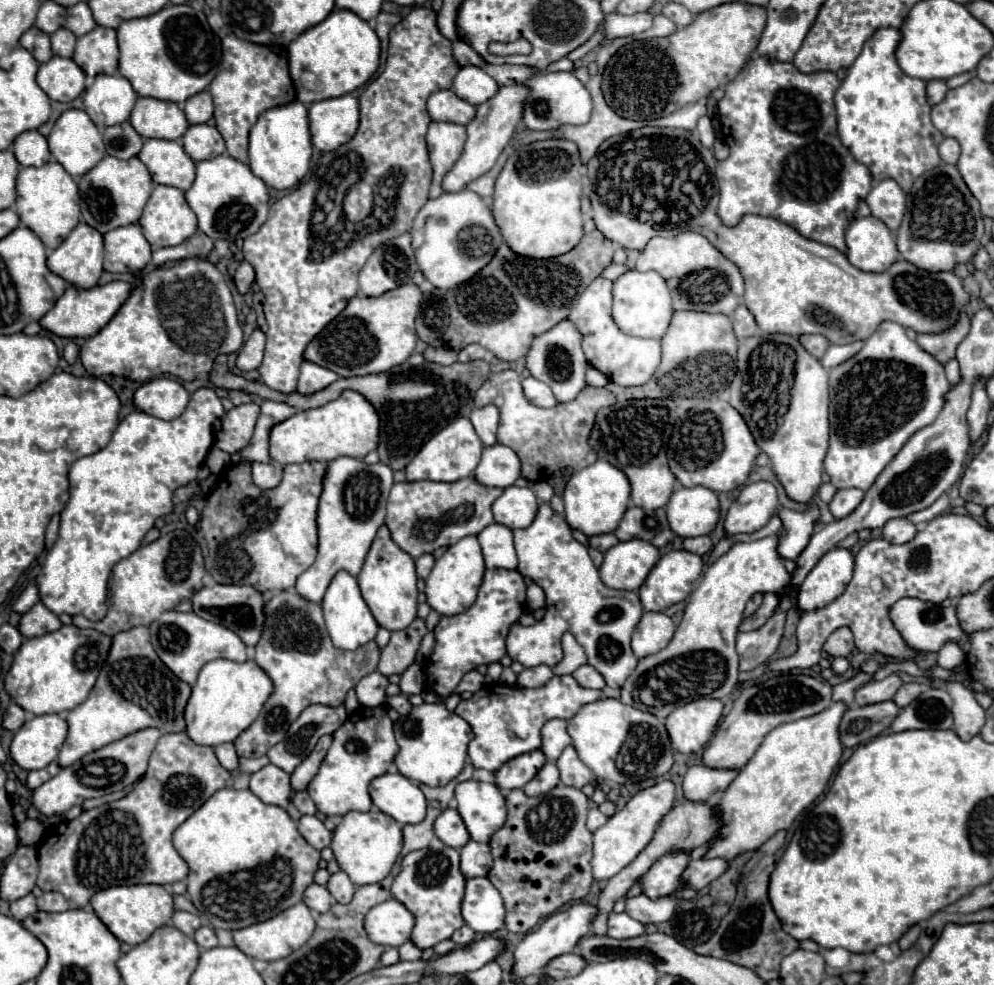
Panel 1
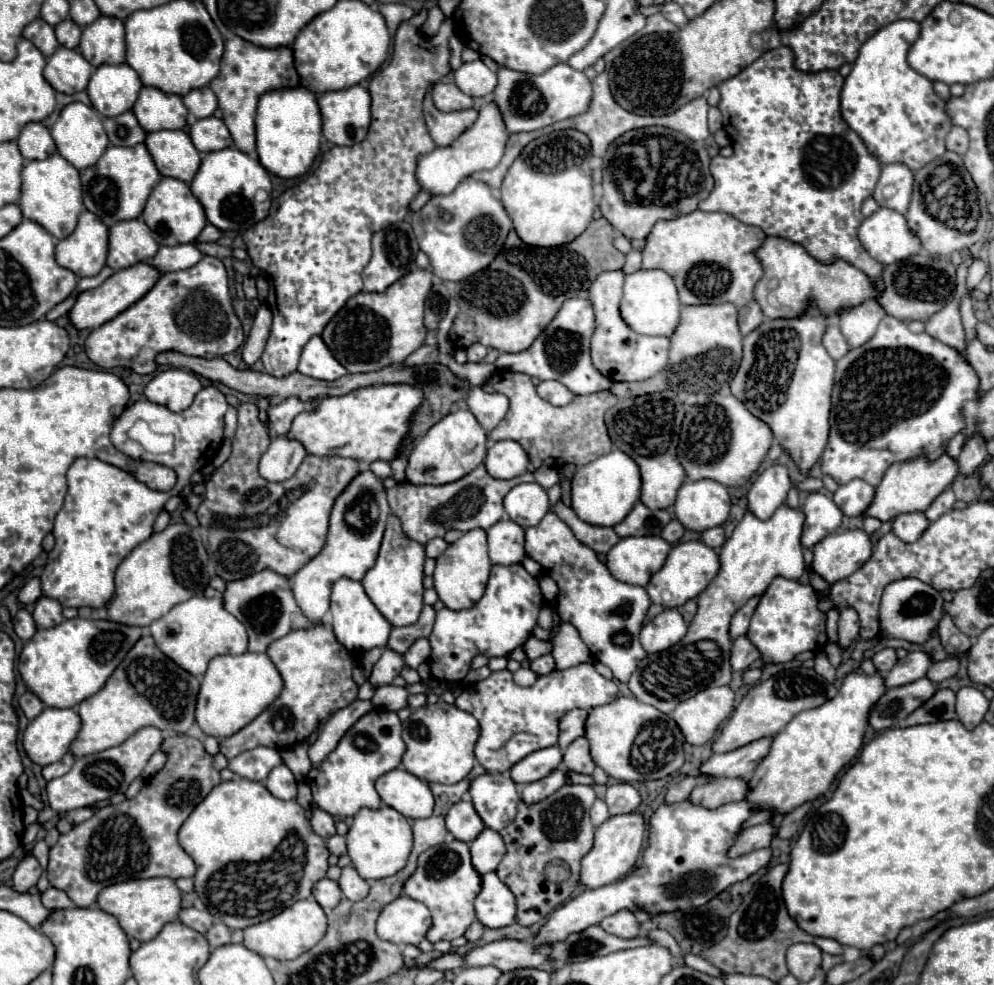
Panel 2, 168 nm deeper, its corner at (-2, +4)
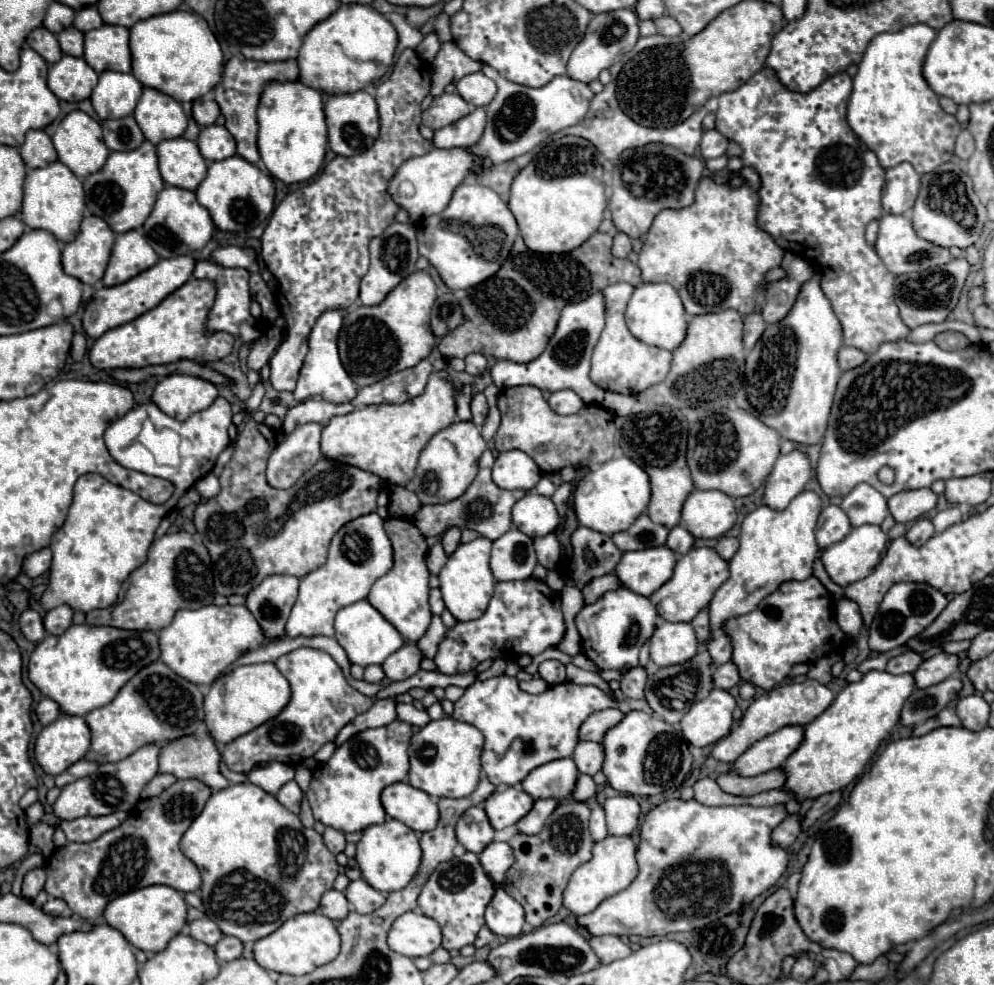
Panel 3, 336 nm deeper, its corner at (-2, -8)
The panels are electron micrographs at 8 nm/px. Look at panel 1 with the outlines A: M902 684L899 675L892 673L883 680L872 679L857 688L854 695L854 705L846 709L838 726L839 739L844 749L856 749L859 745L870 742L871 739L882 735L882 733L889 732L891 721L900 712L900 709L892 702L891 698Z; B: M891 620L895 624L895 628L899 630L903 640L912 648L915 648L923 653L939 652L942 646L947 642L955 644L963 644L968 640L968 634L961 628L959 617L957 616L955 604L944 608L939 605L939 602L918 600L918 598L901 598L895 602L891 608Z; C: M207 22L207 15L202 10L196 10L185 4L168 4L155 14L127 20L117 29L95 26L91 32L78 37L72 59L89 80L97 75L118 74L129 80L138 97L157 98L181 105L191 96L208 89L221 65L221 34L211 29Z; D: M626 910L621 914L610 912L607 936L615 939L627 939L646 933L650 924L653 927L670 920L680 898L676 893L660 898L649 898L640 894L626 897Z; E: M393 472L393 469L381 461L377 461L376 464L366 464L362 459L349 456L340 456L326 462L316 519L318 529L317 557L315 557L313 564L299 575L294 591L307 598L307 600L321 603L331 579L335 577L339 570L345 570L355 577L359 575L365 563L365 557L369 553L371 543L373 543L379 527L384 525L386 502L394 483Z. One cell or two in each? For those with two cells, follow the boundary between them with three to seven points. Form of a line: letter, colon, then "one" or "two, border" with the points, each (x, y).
A: two, border (890, 700), (887, 699), (868, 705), (854, 705)
B: one
C: two, border (116, 29), (115, 36), (119, 53), (117, 61), (118, 73)
D: two, border (625, 912), (636, 919), (647, 927)
E: one

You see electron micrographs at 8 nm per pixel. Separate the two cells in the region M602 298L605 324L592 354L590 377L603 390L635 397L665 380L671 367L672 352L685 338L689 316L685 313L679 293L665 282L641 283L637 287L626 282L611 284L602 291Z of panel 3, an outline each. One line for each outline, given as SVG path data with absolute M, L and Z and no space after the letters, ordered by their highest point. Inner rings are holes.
M620 282L602 291L605 324L592 354L590 377L603 390L635 397L665 380L671 367L672 352L637 340L627 329L624 312L634 290L631 284Z
M641 283L635 287L624 312L629 332L649 346L674 352L686 335L689 316L686 315L679 293L671 284Z

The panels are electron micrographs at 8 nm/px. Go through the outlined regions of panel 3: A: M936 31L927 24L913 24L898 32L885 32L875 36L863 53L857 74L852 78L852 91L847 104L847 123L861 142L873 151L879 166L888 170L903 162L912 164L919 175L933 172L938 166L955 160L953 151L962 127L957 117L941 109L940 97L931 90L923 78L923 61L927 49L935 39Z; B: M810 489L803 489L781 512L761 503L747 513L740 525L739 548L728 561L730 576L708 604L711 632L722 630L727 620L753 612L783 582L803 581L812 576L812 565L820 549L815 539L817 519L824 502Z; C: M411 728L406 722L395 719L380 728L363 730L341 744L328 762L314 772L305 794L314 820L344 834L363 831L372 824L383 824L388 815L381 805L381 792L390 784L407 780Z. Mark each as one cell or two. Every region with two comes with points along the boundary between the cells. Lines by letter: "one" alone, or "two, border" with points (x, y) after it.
A: one
B: one
C: one

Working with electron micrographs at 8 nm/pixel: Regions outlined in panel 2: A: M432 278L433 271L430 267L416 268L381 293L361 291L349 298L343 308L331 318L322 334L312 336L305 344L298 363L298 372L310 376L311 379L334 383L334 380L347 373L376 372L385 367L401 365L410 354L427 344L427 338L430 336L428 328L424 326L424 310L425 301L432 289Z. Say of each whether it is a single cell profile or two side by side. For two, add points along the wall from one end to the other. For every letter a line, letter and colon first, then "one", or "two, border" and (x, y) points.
A: two, border (320, 335), (332, 355), (348, 372)

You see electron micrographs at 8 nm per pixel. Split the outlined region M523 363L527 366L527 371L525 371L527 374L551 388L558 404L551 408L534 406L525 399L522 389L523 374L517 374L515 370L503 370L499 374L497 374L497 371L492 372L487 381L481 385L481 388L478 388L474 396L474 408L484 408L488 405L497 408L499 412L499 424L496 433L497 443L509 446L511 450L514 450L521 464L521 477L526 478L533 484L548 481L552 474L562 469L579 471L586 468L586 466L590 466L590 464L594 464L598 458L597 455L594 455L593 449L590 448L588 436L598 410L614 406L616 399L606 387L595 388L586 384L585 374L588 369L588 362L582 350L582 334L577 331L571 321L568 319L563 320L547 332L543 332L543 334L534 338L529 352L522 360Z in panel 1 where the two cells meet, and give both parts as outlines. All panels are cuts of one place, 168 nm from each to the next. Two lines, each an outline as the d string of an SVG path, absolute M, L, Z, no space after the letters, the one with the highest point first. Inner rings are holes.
M568 319L535 337L523 363L527 366L527 374L551 388L557 403L572 402L587 385L585 374L588 362L582 350L582 334Z
M515 370L492 372L487 381L478 388L474 396L474 408L493 405L499 412L496 433L498 444L514 450L521 464L521 477L531 483L548 481L548 478L562 469L579 471L598 460L588 443L598 410L614 406L615 396L606 387L585 385L572 402L558 403L551 408L541 408L525 399L522 389L523 374Z

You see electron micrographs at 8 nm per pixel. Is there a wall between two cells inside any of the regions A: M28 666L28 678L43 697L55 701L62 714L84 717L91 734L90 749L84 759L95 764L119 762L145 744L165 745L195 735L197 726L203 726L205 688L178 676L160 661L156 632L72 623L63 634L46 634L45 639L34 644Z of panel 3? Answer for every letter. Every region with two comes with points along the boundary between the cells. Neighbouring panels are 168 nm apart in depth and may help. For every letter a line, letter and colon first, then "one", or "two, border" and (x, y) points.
A: two, border (159, 660), (156, 659), (141, 667), (107, 703), (101, 707), (91, 709), (84, 717)

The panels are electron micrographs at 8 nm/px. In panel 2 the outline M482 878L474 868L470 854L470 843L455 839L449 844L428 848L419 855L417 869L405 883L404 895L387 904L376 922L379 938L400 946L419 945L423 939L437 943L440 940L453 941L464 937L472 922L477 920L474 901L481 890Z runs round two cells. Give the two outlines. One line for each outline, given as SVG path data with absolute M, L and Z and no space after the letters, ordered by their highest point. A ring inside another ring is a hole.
M455 839L449 844L428 848L419 855L417 869L405 883L404 895L427 906L432 925L426 939L432 943L440 940L453 941L464 937L472 922L477 920L474 901L481 890L482 878L474 868L470 843Z
M407 895L387 904L376 922L379 938L400 946L419 945L426 939L432 916L425 904Z

